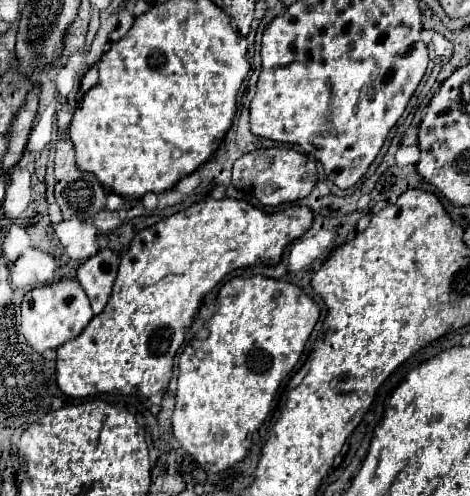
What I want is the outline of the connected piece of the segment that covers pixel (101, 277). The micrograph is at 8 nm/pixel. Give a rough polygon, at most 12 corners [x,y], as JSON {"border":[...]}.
{"border":[[101,250],[77,268],[95,314],[109,300],[119,256]]}

